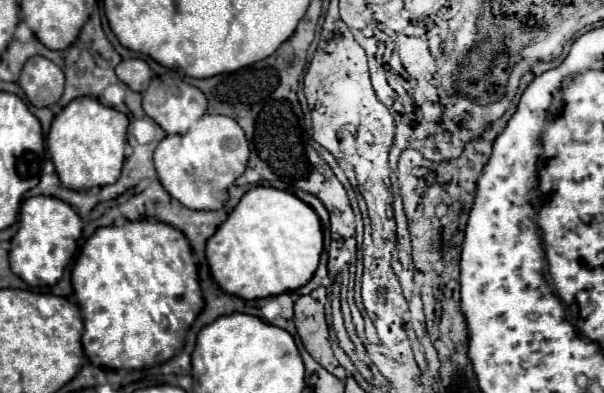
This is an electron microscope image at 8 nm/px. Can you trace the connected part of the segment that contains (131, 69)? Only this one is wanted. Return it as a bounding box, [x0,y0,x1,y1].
[115,58,151,92]

